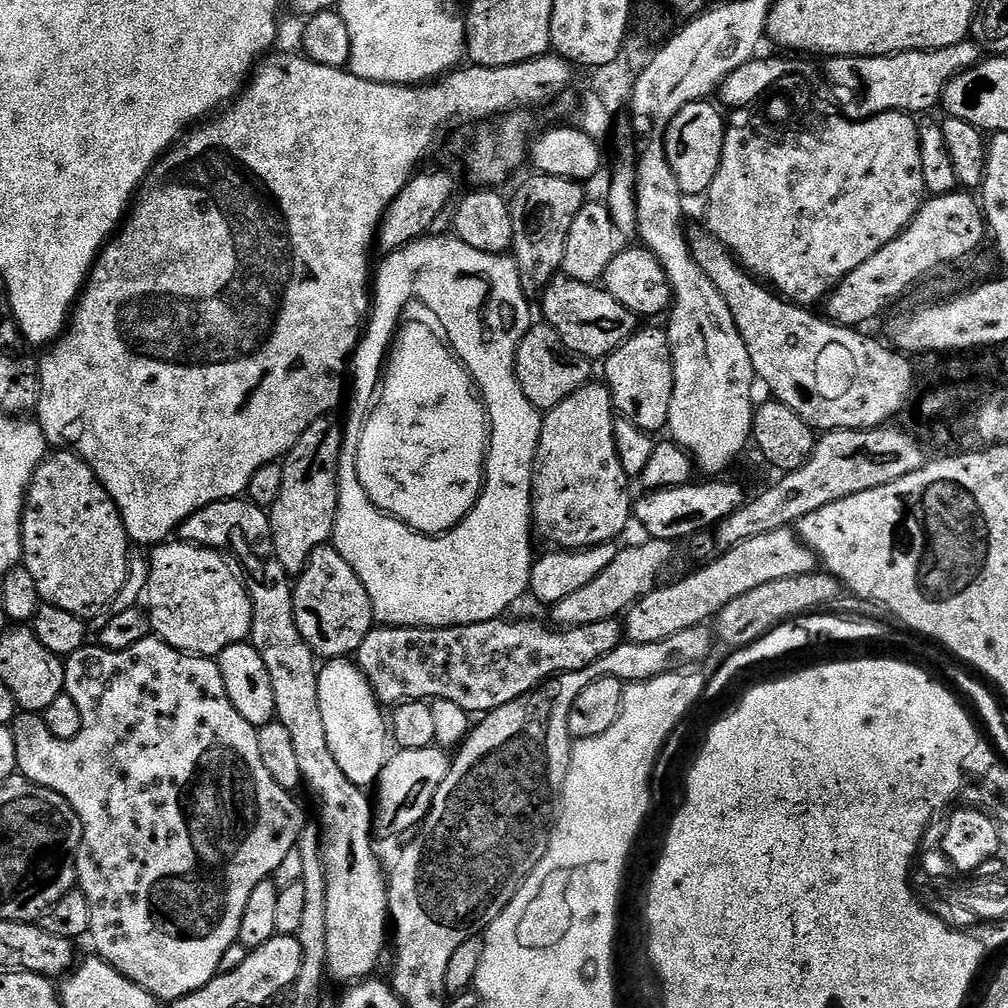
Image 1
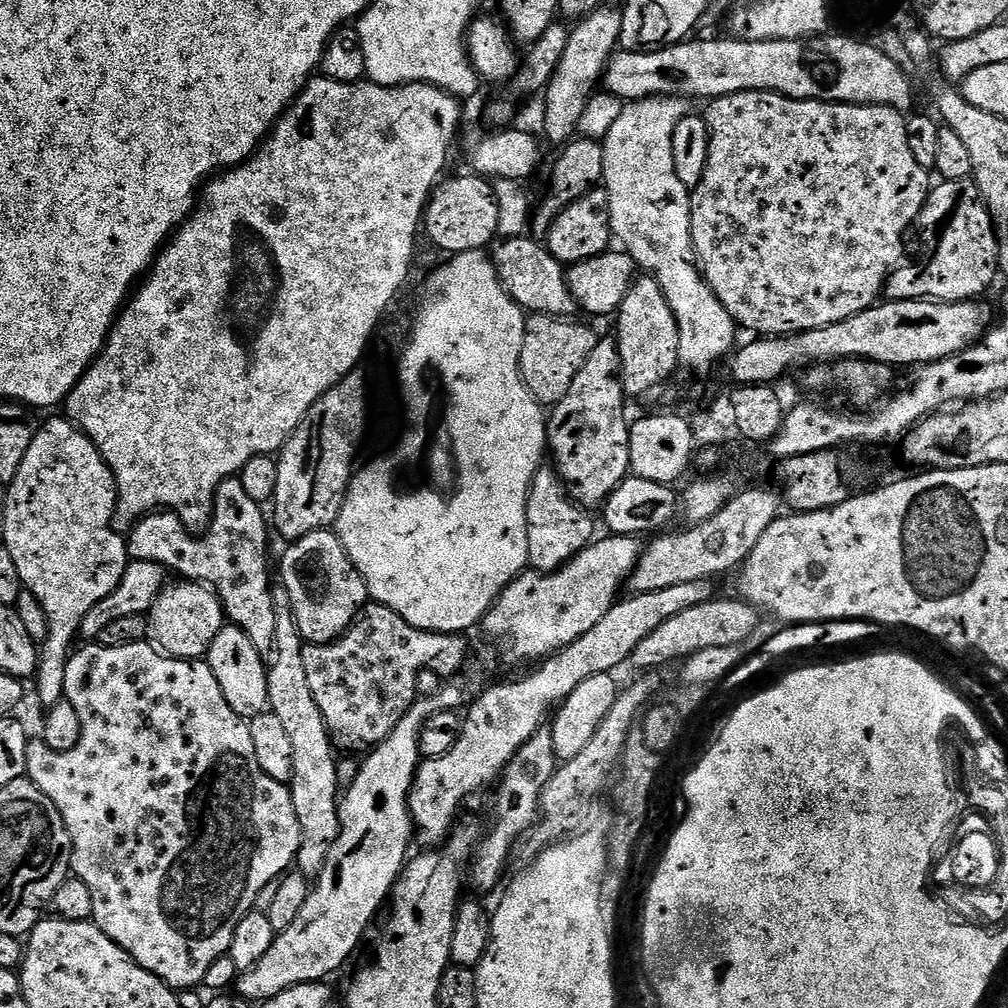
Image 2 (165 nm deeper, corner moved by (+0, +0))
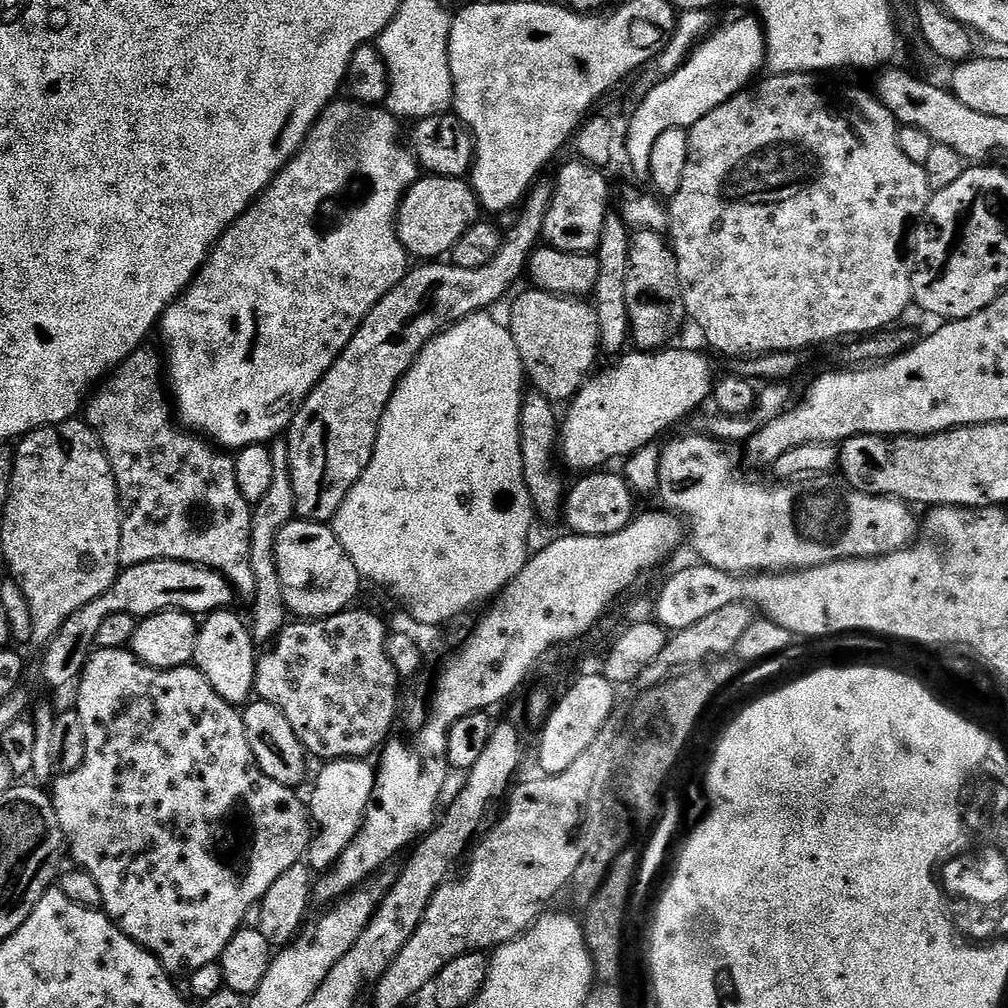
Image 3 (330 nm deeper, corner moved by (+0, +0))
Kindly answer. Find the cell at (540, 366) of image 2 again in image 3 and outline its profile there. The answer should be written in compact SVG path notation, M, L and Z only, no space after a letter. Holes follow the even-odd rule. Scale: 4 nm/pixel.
M531 291L522 293L513 302L510 323L514 346L518 346L527 383L547 400L571 401L593 375L596 355L602 352L596 309L584 298Z

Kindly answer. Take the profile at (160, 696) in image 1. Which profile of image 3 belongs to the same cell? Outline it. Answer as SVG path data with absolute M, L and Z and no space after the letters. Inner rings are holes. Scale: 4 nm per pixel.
M96 650L84 663L84 671L78 677L77 686L74 706L82 726L86 726L86 758L78 770L55 777L50 788L52 805L56 808L60 829L64 831L67 851L72 851L76 859L73 861L88 872L94 882L98 882L98 890L102 890L104 915L111 918L131 940L138 942L147 952L155 954L169 974L191 974L202 966L217 963L222 950L226 950L226 942L230 942L230 938L234 938L234 934L242 927L250 906L260 903L266 890L270 890L270 885L283 872L290 870L290 866L305 859L308 841L314 832L305 801L303 804L293 789L274 782L274 778L266 778L266 774L262 774L262 770L256 767L250 742L246 742L246 726L241 709L226 703L195 666L148 668L140 663L131 650Z

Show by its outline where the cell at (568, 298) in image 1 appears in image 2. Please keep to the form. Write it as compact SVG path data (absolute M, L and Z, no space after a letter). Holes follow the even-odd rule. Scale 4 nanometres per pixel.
M528 234L510 236L501 239L491 249L490 255L500 285L506 289L508 297L520 305L525 313L561 318L572 318L577 315L575 312L578 312L578 305L574 294L570 294L565 265L558 263L539 239Z

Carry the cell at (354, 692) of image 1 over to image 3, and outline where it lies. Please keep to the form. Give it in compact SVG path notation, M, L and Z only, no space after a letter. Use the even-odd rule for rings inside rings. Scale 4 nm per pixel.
M324 766L317 778L316 789L312 792L312 804L310 800L310 820L314 825L314 835L308 841L306 863L313 873L323 874L338 862L338 858L350 846L350 842L358 834L360 825L364 819L364 809L372 800L372 784L375 783L375 769L356 768L360 766Z

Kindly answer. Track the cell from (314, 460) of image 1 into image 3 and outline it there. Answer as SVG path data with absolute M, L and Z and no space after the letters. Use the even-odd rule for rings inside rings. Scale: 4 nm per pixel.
M541 178L528 190L527 196L522 201L519 209L520 217L512 228L512 233L507 233L506 239L501 243L499 250L478 270L468 272L451 262L424 262L413 267L370 310L370 314L361 322L360 328L350 338L346 350L342 350L340 357L330 366L330 370L318 382L318 386L311 392L296 411L296 417L288 425L286 439L288 441L288 469L294 486L294 502L296 515L302 520L313 520L319 524L328 524L336 515L354 482L362 478L362 470L370 462L374 454L374 442L378 438L380 419L386 410L386 402L390 402L390 394L398 386L398 382L410 370L410 366L438 333L465 320L475 312L491 309L491 304L496 304L528 270L528 259L537 248L541 247L544 227L546 226L546 212L550 210L550 202L554 198L555 183L551 179Z

